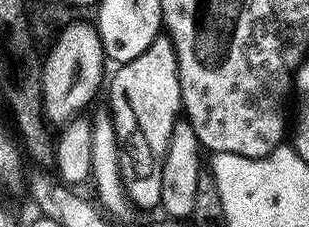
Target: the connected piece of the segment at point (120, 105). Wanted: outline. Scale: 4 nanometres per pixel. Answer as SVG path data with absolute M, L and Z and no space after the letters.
M157 36L138 58L133 58L108 83L109 106L121 145L121 175L134 207L157 210L163 200L163 168L171 136L183 114L179 60L168 36Z

